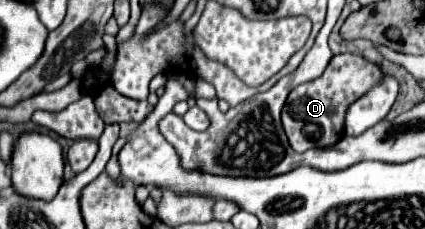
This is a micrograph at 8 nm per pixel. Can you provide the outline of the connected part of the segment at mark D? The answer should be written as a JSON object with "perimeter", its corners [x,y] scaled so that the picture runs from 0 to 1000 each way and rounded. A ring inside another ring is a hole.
{"perimeter":[[[793,236],[779,253],[769,306],[718,367],[704,367],[685,393],[675,419],[675,445],[661,489],[666,568],[680,603],[680,629],[694,664],[718,664],[727,646],[765,646],[784,638],[807,594],[807,541],[812,541],[812,489],[816,472],[864,402],[864,384],[878,384],[896,349],[901,314],[887,279],[859,262],[845,236]]]}

